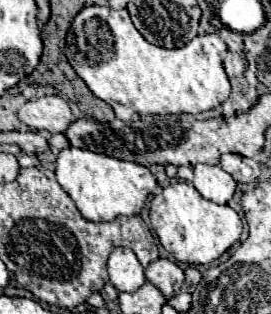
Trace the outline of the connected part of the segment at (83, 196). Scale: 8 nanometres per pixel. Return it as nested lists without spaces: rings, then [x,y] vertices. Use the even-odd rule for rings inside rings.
[[[67,147],[57,155],[55,175],[59,185],[75,201],[81,215],[89,221],[113,221],[119,215],[137,215],[157,187],[157,179],[149,167],[79,147]]]

